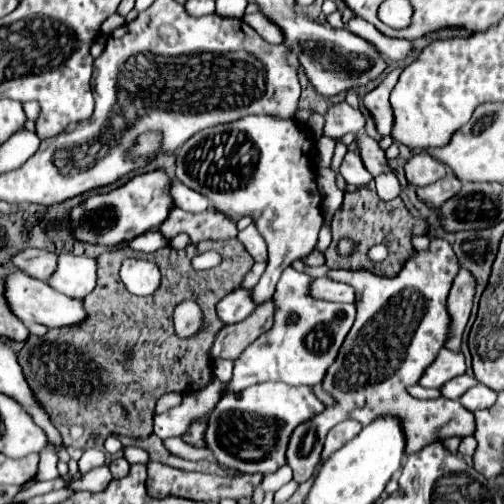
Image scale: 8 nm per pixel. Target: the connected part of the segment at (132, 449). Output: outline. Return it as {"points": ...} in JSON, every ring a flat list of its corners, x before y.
{"points":[[127,446,125,448,125,458,130,464,147,464,149,461,148,453,141,450,141,448,137,448,137,446]]}

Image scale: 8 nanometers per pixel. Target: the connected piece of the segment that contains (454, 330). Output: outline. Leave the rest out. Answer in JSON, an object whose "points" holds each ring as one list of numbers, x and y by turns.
{"points":[[461,268,453,280,453,288,447,300,447,308,451,314,451,338,447,340,445,346,455,346,455,350,459,350,461,334,473,308,473,296,475,296,475,278,469,270]]}

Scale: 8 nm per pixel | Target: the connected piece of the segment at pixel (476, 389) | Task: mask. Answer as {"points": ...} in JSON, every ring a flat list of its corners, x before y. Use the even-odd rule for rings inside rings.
{"points":[[477,384,477,386,473,386,471,390,467,390,461,398,459,398,459,402,467,408,467,410,481,410,481,408,491,408,493,404,495,404,495,400,497,400,497,394,495,392,491,392,485,384]]}

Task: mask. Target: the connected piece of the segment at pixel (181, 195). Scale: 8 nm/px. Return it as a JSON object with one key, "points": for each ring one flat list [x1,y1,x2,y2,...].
{"points":[[175,180,173,194,175,194,175,204,187,212,203,212,209,206,209,200,203,194,183,186,179,180]]}

